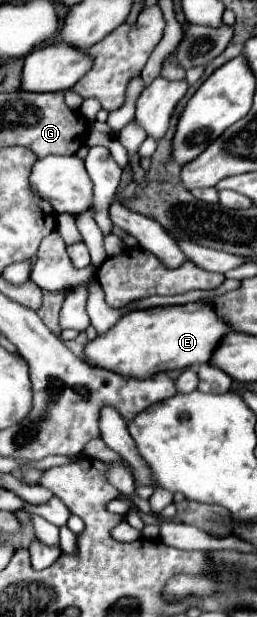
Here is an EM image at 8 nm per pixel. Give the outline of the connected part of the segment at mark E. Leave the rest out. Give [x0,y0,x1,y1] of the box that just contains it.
[83,302,229,378]

